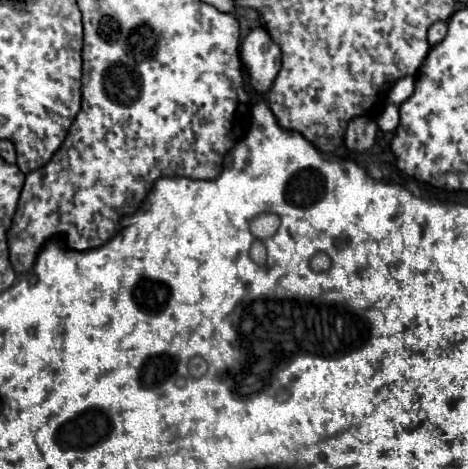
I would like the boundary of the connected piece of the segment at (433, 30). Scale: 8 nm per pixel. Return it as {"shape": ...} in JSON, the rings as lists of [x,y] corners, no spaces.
{"shape":[[[436,22],[436,24],[430,26],[430,30],[428,30],[428,42],[432,46],[438,44],[444,36],[446,36],[446,22]]]}

